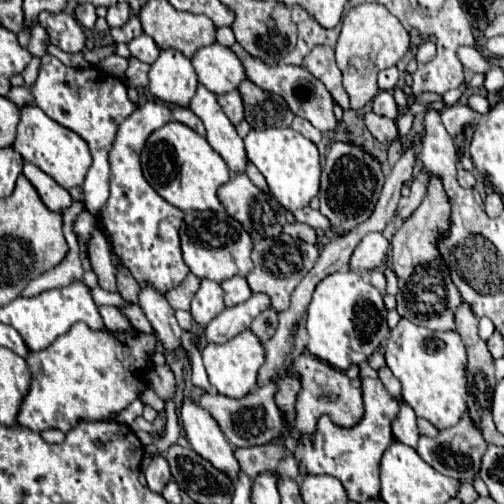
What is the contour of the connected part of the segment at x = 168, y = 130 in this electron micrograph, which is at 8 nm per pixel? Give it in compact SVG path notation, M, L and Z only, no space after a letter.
M170 121L156 129L142 151L142 171L150 187L180 211L220 211L222 205L216 197L220 185L228 183L230 171L224 159L190 127Z

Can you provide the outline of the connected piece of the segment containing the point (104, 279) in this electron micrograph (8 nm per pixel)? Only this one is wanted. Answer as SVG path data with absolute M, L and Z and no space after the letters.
M98 229L92 233L92 241L90 241L90 261L92 261L92 269L98 275L98 285L106 291L116 291L116 277L114 277L116 271L110 259L110 249L106 237Z

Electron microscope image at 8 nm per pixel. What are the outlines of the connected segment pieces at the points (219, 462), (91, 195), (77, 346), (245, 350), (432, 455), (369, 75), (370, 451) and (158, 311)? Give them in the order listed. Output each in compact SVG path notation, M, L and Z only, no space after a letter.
M190 397L182 399L180 419L190 447L206 461L210 461L216 469L224 471L230 479L236 479L240 465L234 457L232 445L226 441L216 419Z
M44 55L40 61L42 65L36 83L30 87L34 99L32 105L40 107L50 119L78 133L90 145L90 153L94 161L92 167L88 169L82 189L84 189L84 205L96 217L100 207L108 199L108 181L110 181L108 153L110 147L114 145L116 129L136 109L136 105L128 99L126 85L120 79L106 75L98 67L84 67L84 69L66 67L52 55Z
M76 323L66 335L60 335L50 347L32 351L26 359L32 371L32 385L18 413L18 425L36 433L46 429L70 431L80 421L100 421L116 417L146 387L146 373L152 367L150 353L156 337L148 333L92 331Z
M242 331L240 335L228 339L226 343L206 343L206 347L202 349L202 361L210 383L220 395L244 397L256 385L258 369L264 363L264 347L252 331Z
M468 411L462 415L462 419L448 429L442 429L436 437L420 437L418 441L418 455L432 465L436 471L440 471L446 477L454 479L474 479L478 475L478 467L482 465L482 455L486 453L486 439L478 427L474 427L474 421L470 419Z
M362 3L352 7L342 19L342 31L336 43L336 63L344 75L344 89L350 95L350 107L362 109L380 91L376 77L382 69L396 65L410 49L410 35L402 23L380 3Z
M362 379L364 393L364 417L358 425L344 429L334 425L326 415L318 421L318 431L314 435L304 435L299 440L295 458L300 465L302 475L332 475L342 481L348 499L356 503L364 503L370 497L378 497L380 491L380 459L386 447L394 441L392 437L392 421L398 415L398 403L386 391L380 379Z
M146 283L138 293L138 305L146 313L148 321L152 323L160 343L166 351L174 351L180 347L182 329L174 317L174 309L168 305L166 297L150 283Z

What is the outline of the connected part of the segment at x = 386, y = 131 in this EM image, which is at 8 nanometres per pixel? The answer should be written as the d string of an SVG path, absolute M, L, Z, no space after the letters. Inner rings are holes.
M368 111L362 115L366 129L378 139L378 141L394 141L398 137L396 123L392 119L386 119L382 115L376 115L374 111Z

